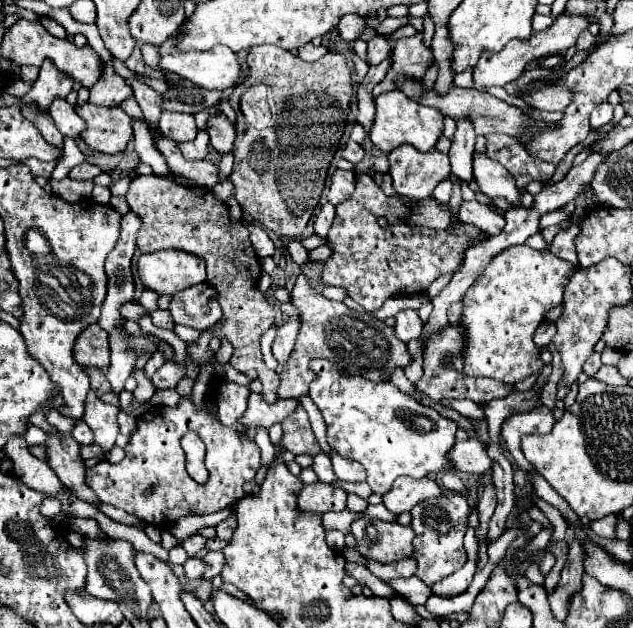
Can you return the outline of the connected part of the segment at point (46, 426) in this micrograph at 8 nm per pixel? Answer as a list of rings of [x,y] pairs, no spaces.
[[[36,413],[36,415],[32,415],[32,417],[30,417],[30,423],[36,425],[36,427],[40,427],[40,429],[42,429],[44,433],[48,433],[48,435],[50,435],[50,433],[58,433],[58,431],[46,421],[46,415],[44,415],[44,413]]]

